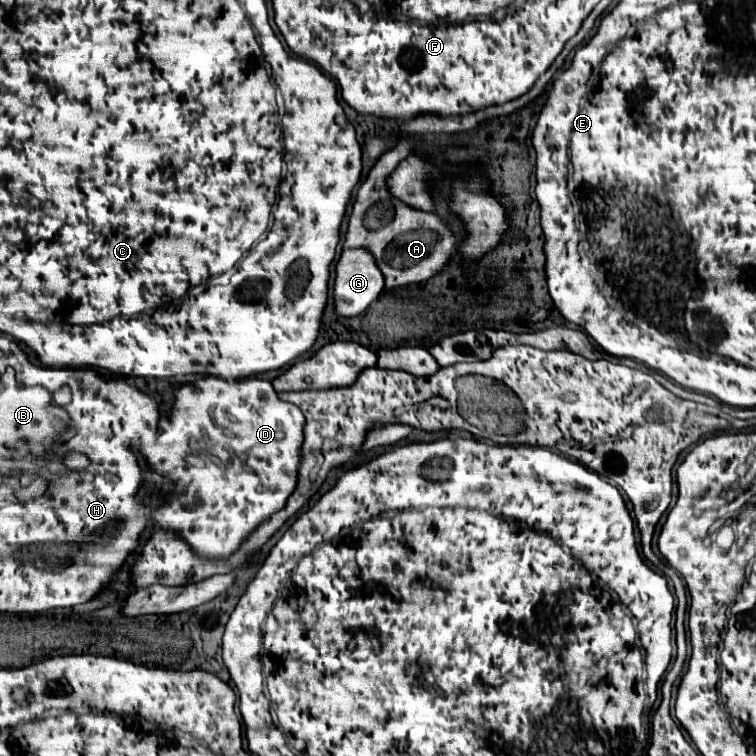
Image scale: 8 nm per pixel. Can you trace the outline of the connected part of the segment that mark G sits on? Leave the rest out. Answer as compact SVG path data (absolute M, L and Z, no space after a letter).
M343 249L343 255L337 263L337 277L335 277L335 311L343 317L355 317L363 313L371 301L379 297L379 293L385 289L385 277L381 269L377 269L377 263L373 261L373 253L369 249Z

